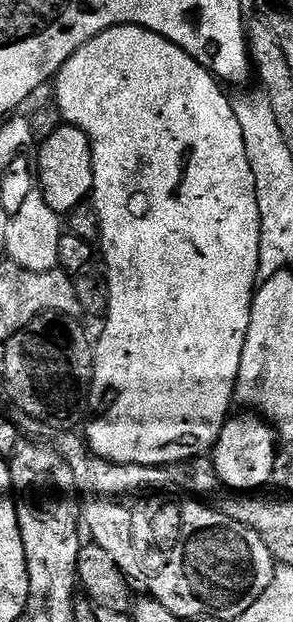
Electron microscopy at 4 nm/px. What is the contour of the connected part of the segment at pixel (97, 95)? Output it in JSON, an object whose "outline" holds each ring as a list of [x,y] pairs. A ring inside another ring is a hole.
{"outline":[[[132,23],[105,29],[105,33],[93,37],[93,41],[81,45],[81,49],[77,49],[77,53],[73,53],[73,57],[69,57],[69,61],[65,61],[65,65],[61,65],[61,69],[55,74],[53,80],[53,103],[59,108],[59,112],[62,115],[62,122],[84,131],[91,142],[93,185],[95,186],[93,202],[99,214],[99,234],[101,236],[101,244],[103,243],[103,259],[101,258],[101,263],[106,268],[107,284],[109,285],[109,305],[107,306],[106,316],[102,320],[102,323],[104,322],[103,332],[99,335],[99,343],[97,339],[93,347],[95,353],[95,377],[91,380],[91,397],[95,401],[98,401],[98,399],[115,400],[108,405],[107,412],[100,419],[91,417],[86,420],[85,428],[87,427],[87,432],[85,432],[85,438],[87,446],[91,448],[92,453],[98,455],[100,459],[108,459],[110,463],[121,463],[132,467],[157,467],[163,469],[172,463],[194,461],[206,456],[214,448],[215,443],[219,440],[219,434],[224,423],[227,422],[229,416],[232,414],[231,407],[233,408],[233,400],[235,398],[235,382],[237,381],[237,373],[241,369],[241,353],[245,349],[245,337],[249,333],[251,303],[255,299],[257,280],[259,279],[261,217],[257,209],[257,189],[253,181],[253,169],[249,165],[249,157],[245,153],[245,137],[241,137],[241,125],[237,125],[237,117],[233,113],[231,99],[222,89],[224,90],[220,80],[216,79],[210,71],[206,71],[193,57],[189,57],[189,53],[185,53],[185,49],[173,45],[173,41],[169,41],[149,29],[135,27]]]}

